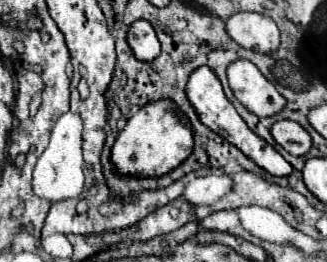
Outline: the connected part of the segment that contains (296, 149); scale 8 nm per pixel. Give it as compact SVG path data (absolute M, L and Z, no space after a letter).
M277 121L273 127L271 127L271 133L275 137L275 141L285 149L289 151L291 155L305 155L309 149L311 149L311 135L295 121Z

